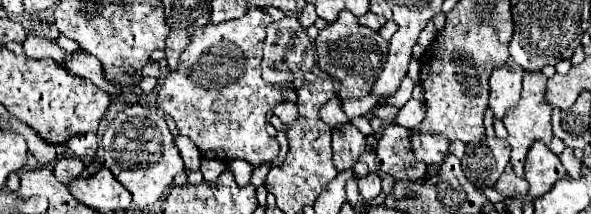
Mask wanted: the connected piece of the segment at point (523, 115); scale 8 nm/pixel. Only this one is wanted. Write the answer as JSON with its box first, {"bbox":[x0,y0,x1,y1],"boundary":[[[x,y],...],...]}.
{"bbox":[503,71,553,177],"boundary":[[[527,71],[523,75],[523,89],[521,89],[521,99],[519,103],[515,105],[515,109],[505,115],[503,123],[505,123],[505,129],[509,133],[507,141],[511,145],[511,165],[515,169],[515,173],[519,177],[523,177],[523,163],[525,163],[525,155],[531,147],[533,141],[543,141],[545,145],[549,145],[549,141],[553,139],[553,131],[551,131],[551,111],[553,107],[549,107],[549,103],[545,103],[545,83],[547,83],[547,77],[537,71]]]}

